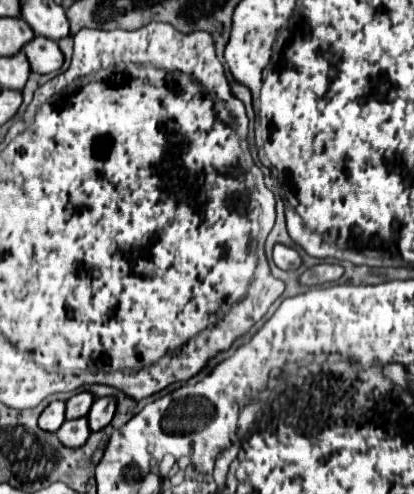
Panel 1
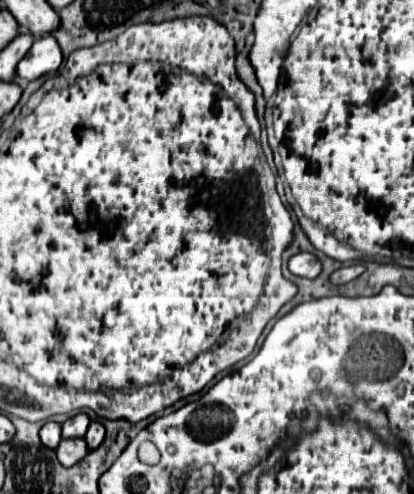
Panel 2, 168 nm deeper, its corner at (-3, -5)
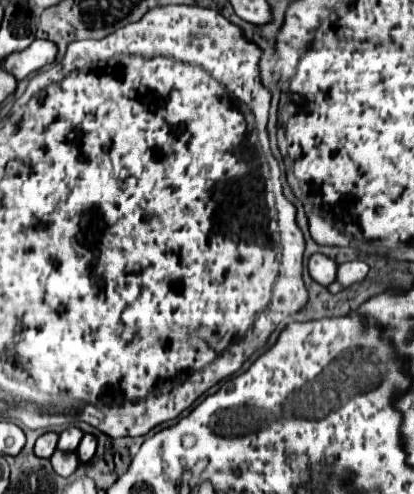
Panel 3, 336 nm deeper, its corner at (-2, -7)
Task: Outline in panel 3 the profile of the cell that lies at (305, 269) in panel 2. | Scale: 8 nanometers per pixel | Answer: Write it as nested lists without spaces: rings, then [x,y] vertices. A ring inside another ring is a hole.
[[[315,253],[311,255],[309,259],[309,275],[323,287],[331,285],[335,281],[335,275],[337,275],[337,263],[323,255],[323,253]]]

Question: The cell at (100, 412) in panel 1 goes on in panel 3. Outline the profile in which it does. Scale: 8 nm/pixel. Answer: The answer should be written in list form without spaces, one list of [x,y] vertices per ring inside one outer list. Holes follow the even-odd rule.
[[[89,433],[83,435],[83,439],[81,439],[79,447],[77,447],[77,457],[79,457],[79,461],[81,461],[81,463],[89,463],[91,457],[93,457],[93,453],[95,453],[95,447],[97,447],[95,437],[89,435]]]

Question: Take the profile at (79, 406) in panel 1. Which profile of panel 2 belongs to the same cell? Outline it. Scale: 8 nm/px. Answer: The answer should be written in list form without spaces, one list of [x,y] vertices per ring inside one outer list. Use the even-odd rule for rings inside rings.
[[[76,413],[62,425],[62,437],[84,437],[90,425],[90,417],[86,413]]]

